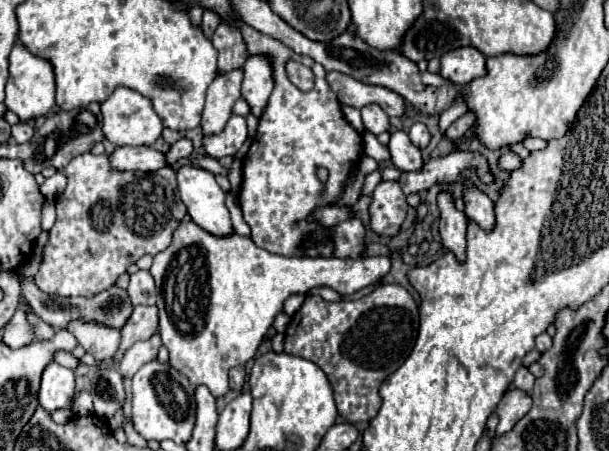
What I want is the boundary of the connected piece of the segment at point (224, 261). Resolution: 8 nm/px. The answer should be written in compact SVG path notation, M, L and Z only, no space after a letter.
M182 221L170 247L158 253L150 267L158 293L158 333L162 345L170 351L170 365L184 373L192 385L206 385L214 397L222 397L228 391L228 371L236 365L246 365L256 355L262 337L272 327L276 315L284 311L284 301L290 295L306 295L314 287L330 287L340 295L352 295L382 279L390 267L390 257L284 257L256 247L250 237L238 233L218 237L204 231L200 225L192 225L192 221Z

